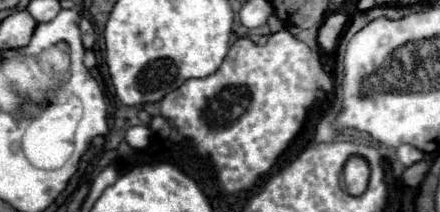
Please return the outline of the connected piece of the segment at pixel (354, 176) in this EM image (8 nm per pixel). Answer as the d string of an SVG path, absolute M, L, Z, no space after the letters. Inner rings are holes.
M351 157L345 165L345 189L351 195L361 195L369 183L369 165L361 157Z

